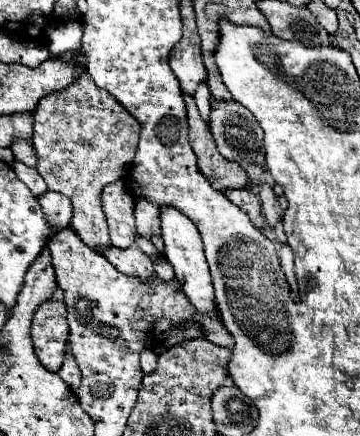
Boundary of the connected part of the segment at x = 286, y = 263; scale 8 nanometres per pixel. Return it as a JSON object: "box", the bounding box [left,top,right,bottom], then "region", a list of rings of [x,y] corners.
{"box":[278,245,298,295],"region":[[[278,245],[278,259],[280,259],[282,271],[286,275],[286,281],[290,283],[292,293],[298,295],[298,285],[296,285],[296,277],[294,277],[294,257],[292,257],[290,245]]]}

